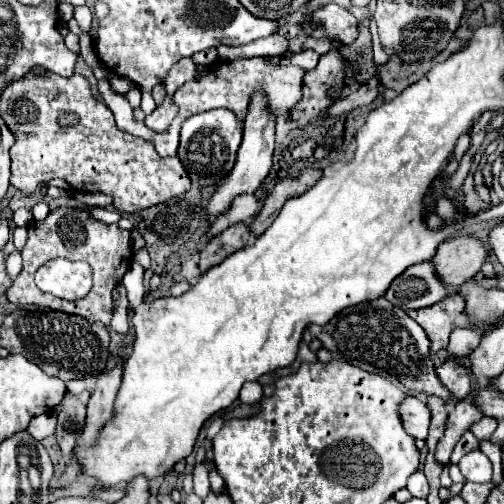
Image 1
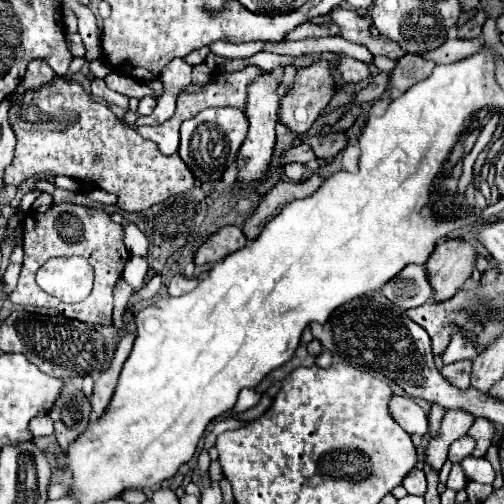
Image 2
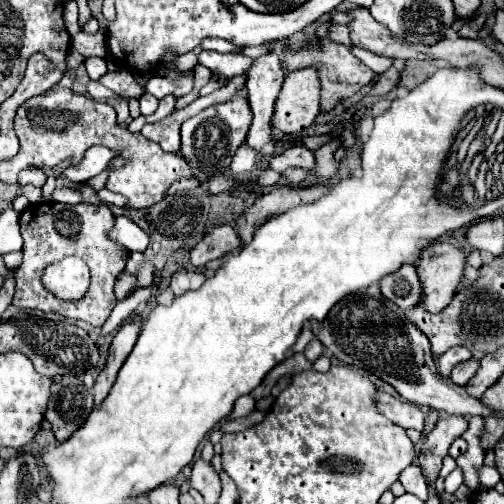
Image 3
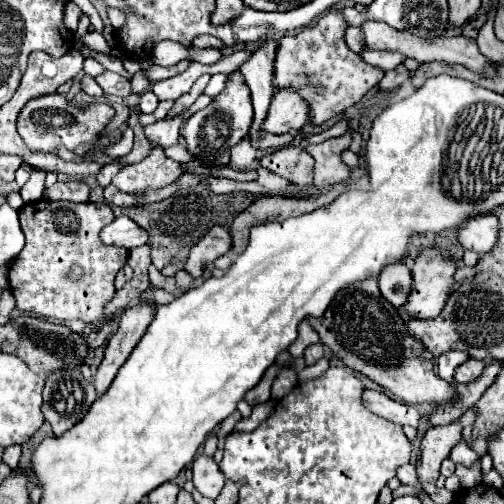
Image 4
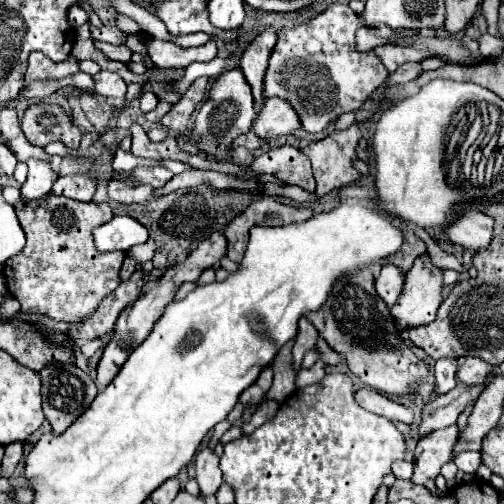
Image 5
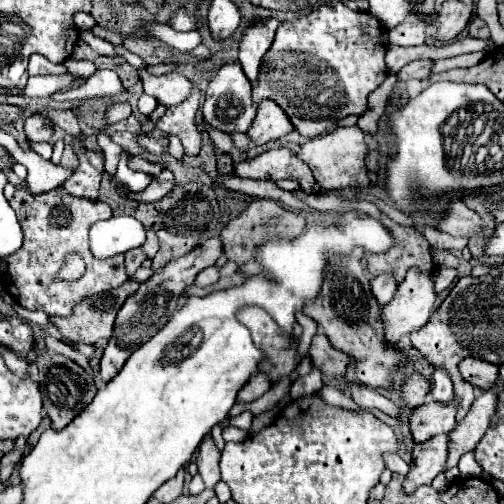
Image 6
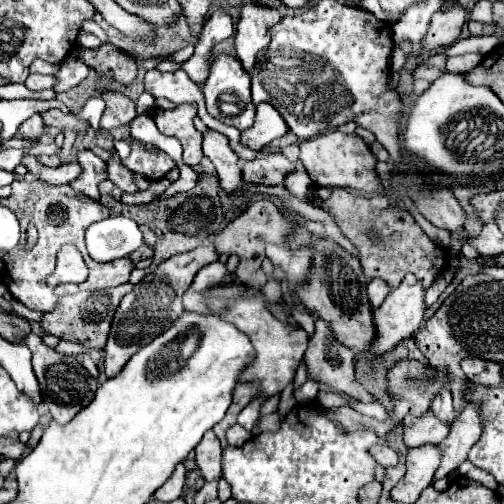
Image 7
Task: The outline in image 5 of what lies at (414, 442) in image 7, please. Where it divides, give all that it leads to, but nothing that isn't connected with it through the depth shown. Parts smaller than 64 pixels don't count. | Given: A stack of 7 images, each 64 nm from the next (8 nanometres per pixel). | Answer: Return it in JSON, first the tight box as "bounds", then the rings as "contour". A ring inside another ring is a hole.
{"bounds":[418,386,484,438],"contour":[[[456,386],[448,396],[434,396],[430,402],[422,406],[422,418],[418,424],[420,438],[428,436],[434,430],[448,428],[456,424],[458,414],[464,410],[464,406],[480,396],[484,386]]]}

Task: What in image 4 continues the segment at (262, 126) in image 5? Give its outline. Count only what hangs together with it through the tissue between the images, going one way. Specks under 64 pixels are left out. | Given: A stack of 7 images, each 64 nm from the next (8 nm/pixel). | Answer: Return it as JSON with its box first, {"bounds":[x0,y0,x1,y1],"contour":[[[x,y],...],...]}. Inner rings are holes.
{"bounds":[262,92,308,134],"contour":[[[276,92],[272,96],[262,130],[270,134],[296,134],[308,124],[308,104],[296,92]]]}

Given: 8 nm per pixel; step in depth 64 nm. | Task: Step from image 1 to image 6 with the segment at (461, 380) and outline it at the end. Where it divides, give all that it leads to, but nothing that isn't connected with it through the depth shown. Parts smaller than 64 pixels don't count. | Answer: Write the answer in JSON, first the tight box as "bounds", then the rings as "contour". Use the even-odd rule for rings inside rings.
{"bounds":[460,358,498,390],"contour":[[[464,358],[460,362],[460,372],[472,386],[480,390],[488,390],[498,382],[498,366],[480,358]]]}

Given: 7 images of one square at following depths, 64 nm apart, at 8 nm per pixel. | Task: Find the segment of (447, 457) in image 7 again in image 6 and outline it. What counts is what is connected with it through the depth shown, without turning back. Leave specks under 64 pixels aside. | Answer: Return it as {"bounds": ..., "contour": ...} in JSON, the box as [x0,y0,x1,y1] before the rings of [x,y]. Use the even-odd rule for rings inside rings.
{"bounds":[444,388,498,472],"contour":[[[490,388],[486,392],[480,392],[476,400],[472,402],[468,414],[456,424],[456,428],[448,436],[448,460],[444,466],[444,472],[458,464],[460,456],[466,452],[472,452],[480,438],[484,436],[492,416],[496,414],[496,396],[498,390]]]}

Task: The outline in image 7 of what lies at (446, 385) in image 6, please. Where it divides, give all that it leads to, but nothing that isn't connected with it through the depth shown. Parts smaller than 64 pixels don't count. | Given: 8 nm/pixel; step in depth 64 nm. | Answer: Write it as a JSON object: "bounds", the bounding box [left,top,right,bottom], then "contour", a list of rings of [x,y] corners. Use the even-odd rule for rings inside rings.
{"bounds":[432,390,456,424],"contour":[[[442,390],[436,400],[432,402],[432,412],[434,416],[440,420],[440,422],[446,422],[446,424],[452,424],[454,418],[456,418],[456,410],[452,406],[452,394],[448,390]]]}

